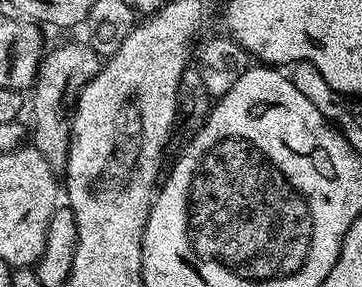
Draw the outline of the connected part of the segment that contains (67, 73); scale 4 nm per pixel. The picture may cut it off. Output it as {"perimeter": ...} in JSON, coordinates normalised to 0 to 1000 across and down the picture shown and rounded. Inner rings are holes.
{"perimeter":[[[240,146],[224,153],[163,153],[152,171],[133,178],[108,230],[108,258],[97,268],[91,324],[97,338],[80,348],[83,429],[91,436],[91,509],[141,568],[144,585],[163,592],[185,568],[185,512],[196,491],[196,411],[207,373],[207,348],[224,310],[273,254],[279,199],[251,171]]]}

